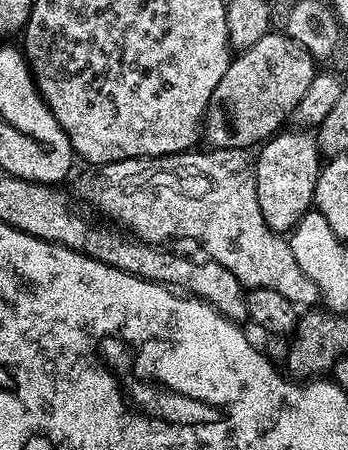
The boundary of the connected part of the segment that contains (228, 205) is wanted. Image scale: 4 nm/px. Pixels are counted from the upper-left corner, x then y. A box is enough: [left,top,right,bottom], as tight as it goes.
[79,147,320,308]

